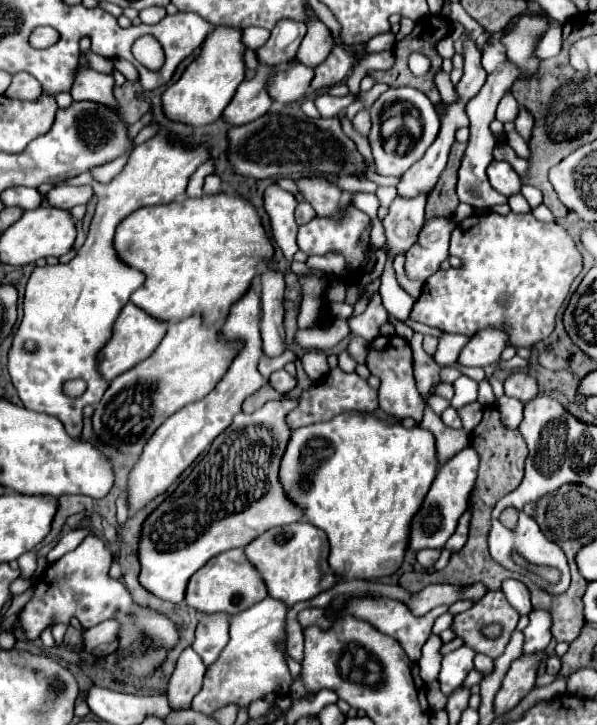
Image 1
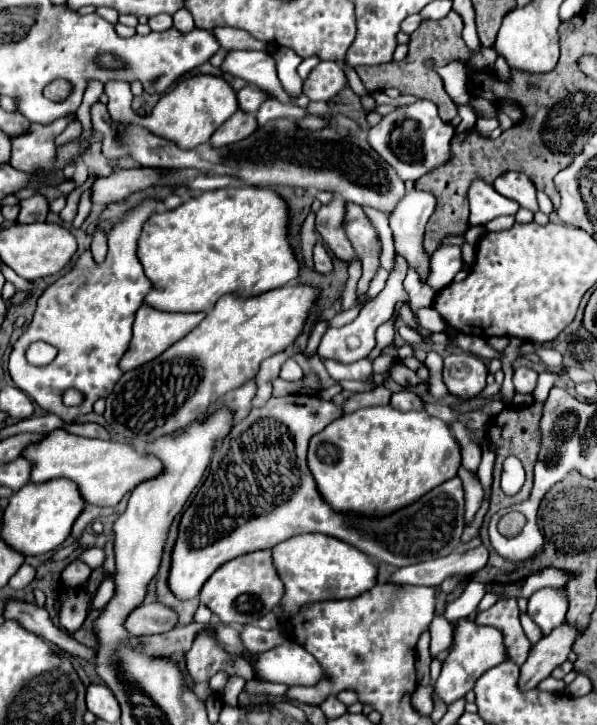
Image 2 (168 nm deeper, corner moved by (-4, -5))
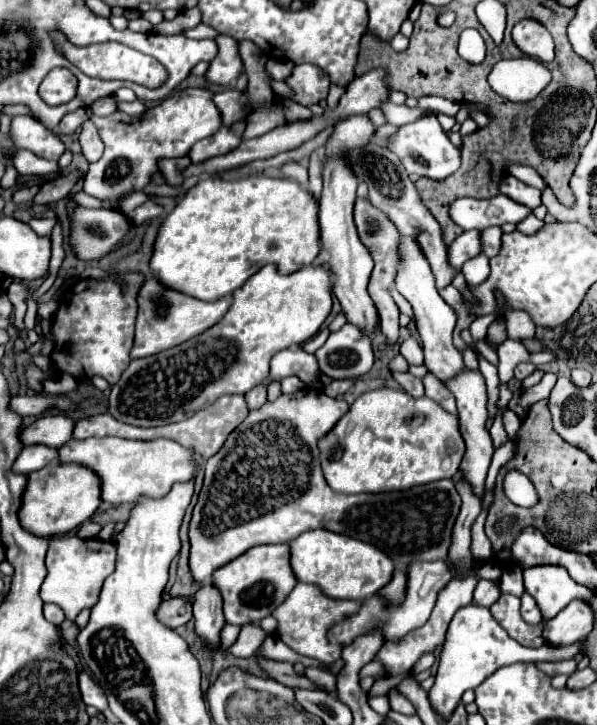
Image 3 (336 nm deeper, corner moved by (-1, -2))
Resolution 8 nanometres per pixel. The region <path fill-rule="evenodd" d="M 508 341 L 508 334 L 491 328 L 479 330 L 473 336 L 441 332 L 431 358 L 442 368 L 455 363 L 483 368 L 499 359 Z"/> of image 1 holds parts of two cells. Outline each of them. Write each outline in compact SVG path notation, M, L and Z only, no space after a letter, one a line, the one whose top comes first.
M491 328L479 330L472 336L472 340L463 347L457 358L457 363L471 368L486 367L499 359L508 341L508 334L504 331Z
M441 332L435 353L431 356L435 363L447 368L457 363L463 347L472 340L472 336L461 333Z

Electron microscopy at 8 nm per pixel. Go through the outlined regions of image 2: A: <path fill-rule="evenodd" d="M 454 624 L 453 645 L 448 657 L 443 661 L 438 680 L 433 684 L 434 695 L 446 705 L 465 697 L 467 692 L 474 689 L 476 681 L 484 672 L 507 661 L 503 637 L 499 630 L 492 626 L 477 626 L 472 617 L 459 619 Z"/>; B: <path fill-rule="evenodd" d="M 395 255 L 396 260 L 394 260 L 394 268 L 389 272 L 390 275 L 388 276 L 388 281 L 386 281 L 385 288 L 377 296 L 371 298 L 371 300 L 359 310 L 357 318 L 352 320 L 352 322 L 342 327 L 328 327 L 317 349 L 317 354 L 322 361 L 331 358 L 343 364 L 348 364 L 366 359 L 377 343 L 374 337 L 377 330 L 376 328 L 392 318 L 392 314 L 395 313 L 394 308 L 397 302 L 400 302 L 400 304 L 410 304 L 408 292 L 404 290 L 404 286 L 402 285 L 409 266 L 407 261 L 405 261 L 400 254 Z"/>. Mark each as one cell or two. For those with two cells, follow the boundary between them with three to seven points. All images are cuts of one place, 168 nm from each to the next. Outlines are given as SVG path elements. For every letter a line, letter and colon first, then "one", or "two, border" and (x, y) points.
A: one
B: one

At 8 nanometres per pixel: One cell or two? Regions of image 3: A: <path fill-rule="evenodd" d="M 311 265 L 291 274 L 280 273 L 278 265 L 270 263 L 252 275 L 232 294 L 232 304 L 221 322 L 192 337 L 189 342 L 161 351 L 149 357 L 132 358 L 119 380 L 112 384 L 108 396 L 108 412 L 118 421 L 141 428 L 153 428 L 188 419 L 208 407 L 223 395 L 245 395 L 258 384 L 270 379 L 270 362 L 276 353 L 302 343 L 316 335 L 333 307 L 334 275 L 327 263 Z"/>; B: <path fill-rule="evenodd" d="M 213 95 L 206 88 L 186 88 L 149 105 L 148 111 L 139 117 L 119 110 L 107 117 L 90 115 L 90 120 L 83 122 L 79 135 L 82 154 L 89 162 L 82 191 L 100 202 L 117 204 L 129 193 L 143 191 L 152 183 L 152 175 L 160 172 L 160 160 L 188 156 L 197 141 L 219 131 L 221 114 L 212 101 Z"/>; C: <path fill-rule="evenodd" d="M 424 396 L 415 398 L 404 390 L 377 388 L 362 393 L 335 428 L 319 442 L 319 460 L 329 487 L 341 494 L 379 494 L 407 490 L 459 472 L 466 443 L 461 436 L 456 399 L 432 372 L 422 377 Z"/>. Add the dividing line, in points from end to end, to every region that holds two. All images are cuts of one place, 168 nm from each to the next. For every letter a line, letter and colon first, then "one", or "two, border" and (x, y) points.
A: one
B: two, border (90, 119), (103, 143), (103, 151), (97, 160), (89, 164)
C: two, border (424, 396), (429, 396), (436, 400), (446, 411), (457, 414)

